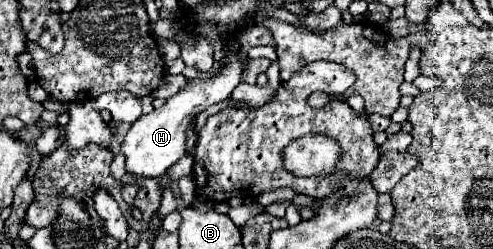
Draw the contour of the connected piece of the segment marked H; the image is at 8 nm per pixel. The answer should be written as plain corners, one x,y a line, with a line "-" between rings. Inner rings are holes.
228,51
226,63
222,65
218,75
212,77
196,77
188,79
186,87
182,87
174,97
166,99
166,103
160,109
154,109
152,113
140,117
128,131
122,153
126,155
126,169
134,175
144,177
162,177
184,153
186,153
186,131
192,127
194,117
208,109
214,103
226,101
234,87
242,81
244,65
240,59
240,51

